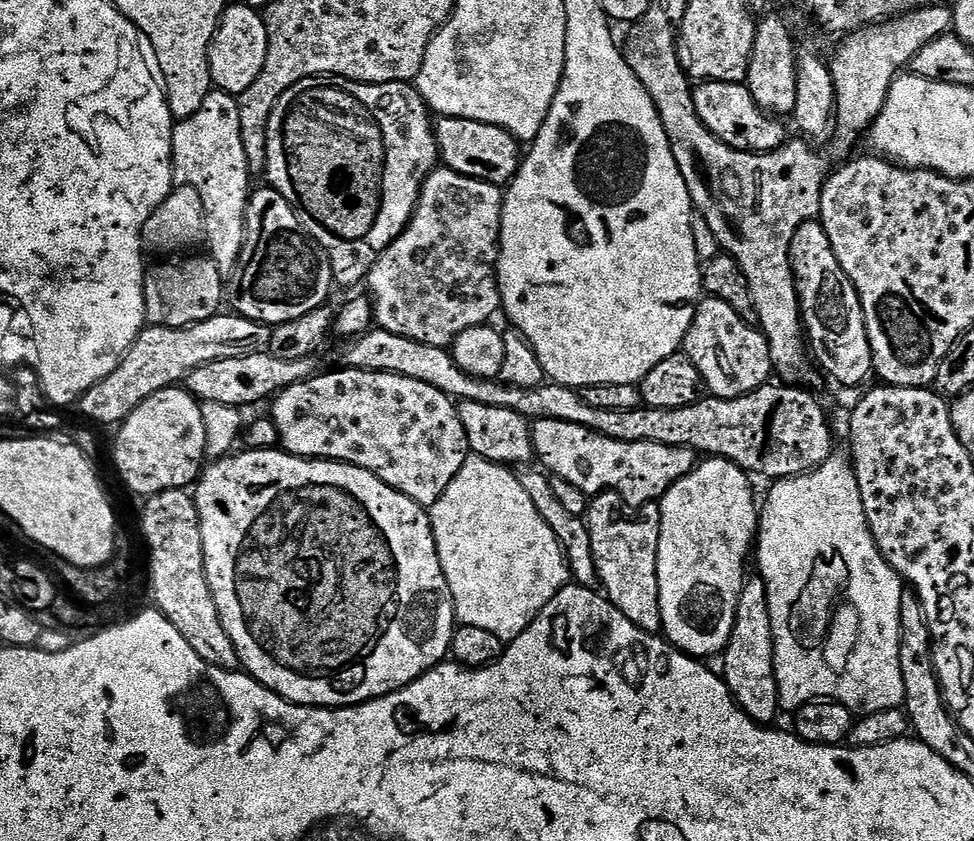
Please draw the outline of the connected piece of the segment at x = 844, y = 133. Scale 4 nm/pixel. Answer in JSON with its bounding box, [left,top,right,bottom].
[830,3,952,157]

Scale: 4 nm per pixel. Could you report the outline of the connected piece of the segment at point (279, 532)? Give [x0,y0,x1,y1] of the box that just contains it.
[194,448,458,708]

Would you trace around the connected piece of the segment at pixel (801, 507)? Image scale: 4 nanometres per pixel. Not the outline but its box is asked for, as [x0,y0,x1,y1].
[754,454,906,714]

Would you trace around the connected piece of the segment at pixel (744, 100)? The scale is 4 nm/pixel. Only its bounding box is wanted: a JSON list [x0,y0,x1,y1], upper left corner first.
[692,80,786,152]

